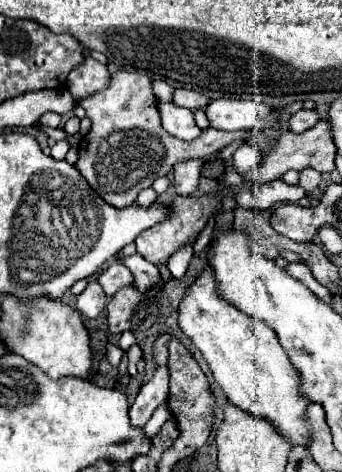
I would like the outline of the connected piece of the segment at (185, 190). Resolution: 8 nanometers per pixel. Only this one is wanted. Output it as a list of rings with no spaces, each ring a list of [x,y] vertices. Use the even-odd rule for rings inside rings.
[[[186,160],[174,166],[174,190],[180,196],[190,196],[198,188],[202,160]]]

